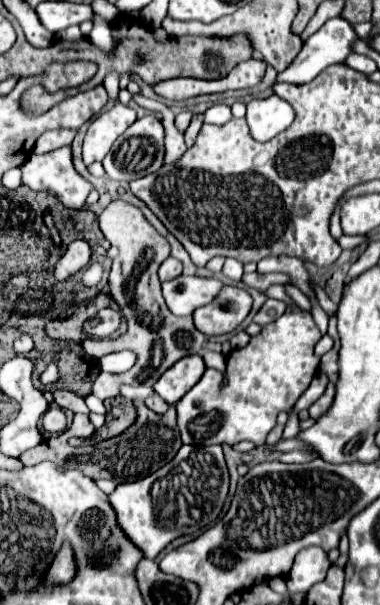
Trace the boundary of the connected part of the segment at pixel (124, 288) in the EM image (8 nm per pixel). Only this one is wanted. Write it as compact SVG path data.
M116 199L112 201L104 211L102 215L98 217L100 219L100 231L104 233L104 237L110 241L110 245L114 245L118 249L118 257L114 259L112 263L112 271L110 271L110 295L114 297L114 301L120 305L120 311L124 313L126 321L128 321L128 331L124 335L120 335L118 339L100 339L100 341L82 341L82 347L88 355L108 355L108 353L114 353L114 351L124 351L124 349L130 349L138 355L136 359L136 365L132 369L128 369L122 374L109 374L100 373L92 385L91 392L100 400L112 399L119 395L119 389L121 385L140 385L140 383L148 383L148 385L154 385L160 375L172 367L176 361L180 361L182 357L186 355L194 355L194 353L200 353L206 345L206 335L200 333L192 321L192 317L176 317L170 313L170 309L166 307L166 301L162 297L162 291L160 291L160 281L158 281L158 267L164 259L170 257L170 245L168 241L146 221L146 217L142 215L142 211L122 199Z

